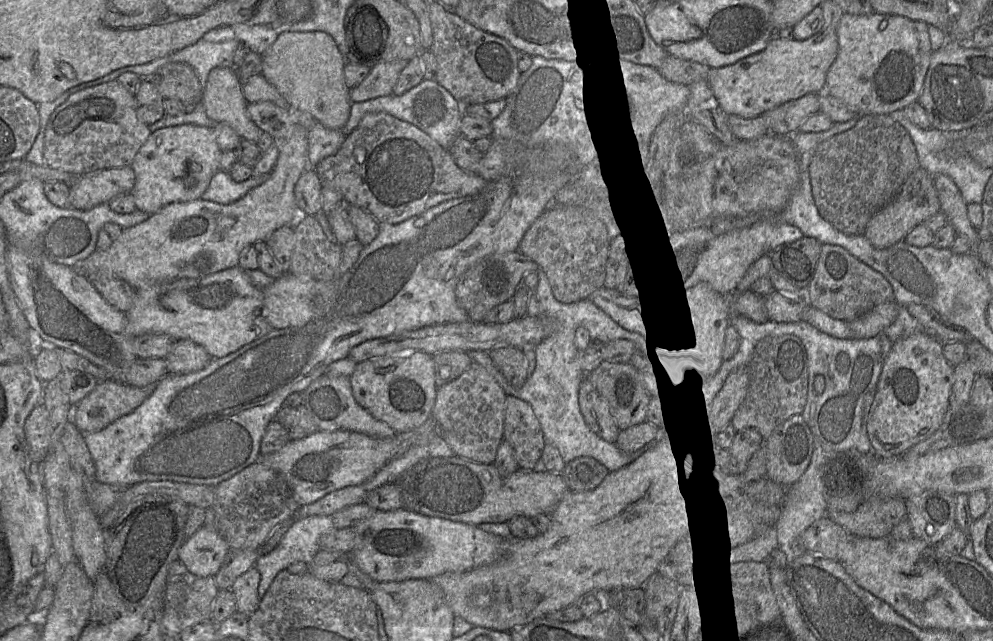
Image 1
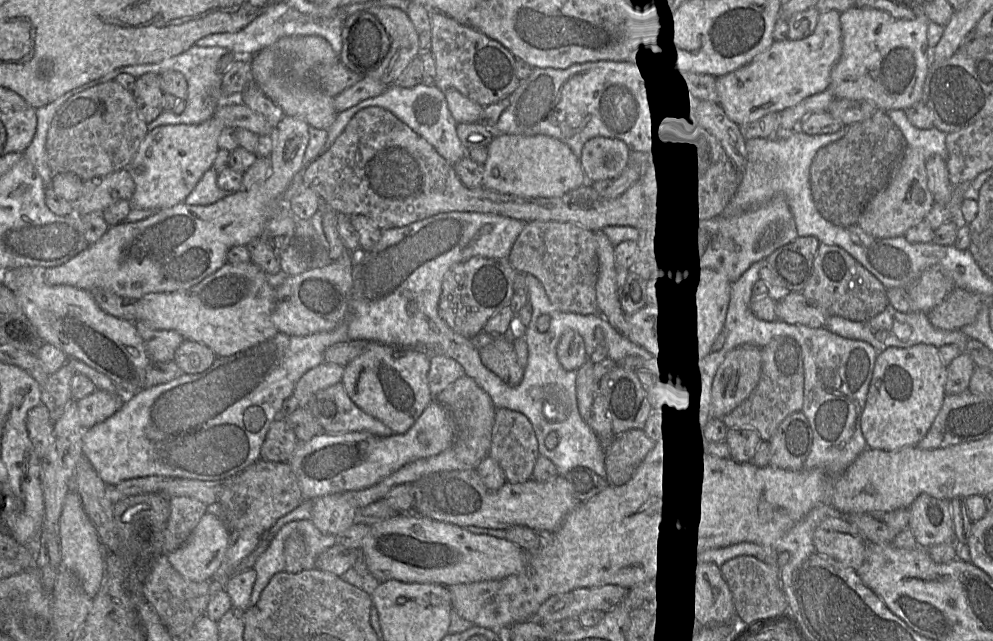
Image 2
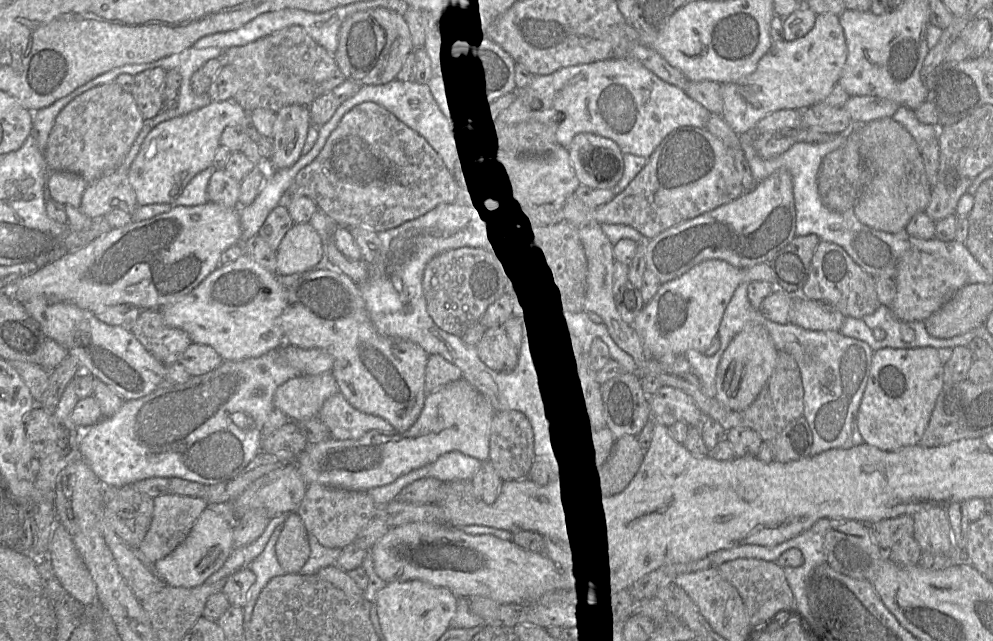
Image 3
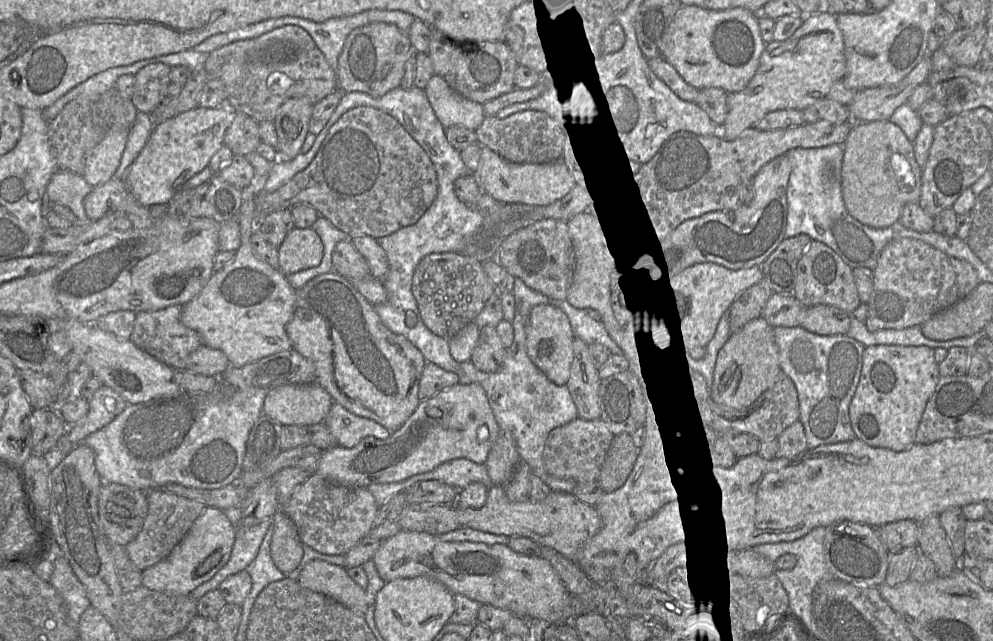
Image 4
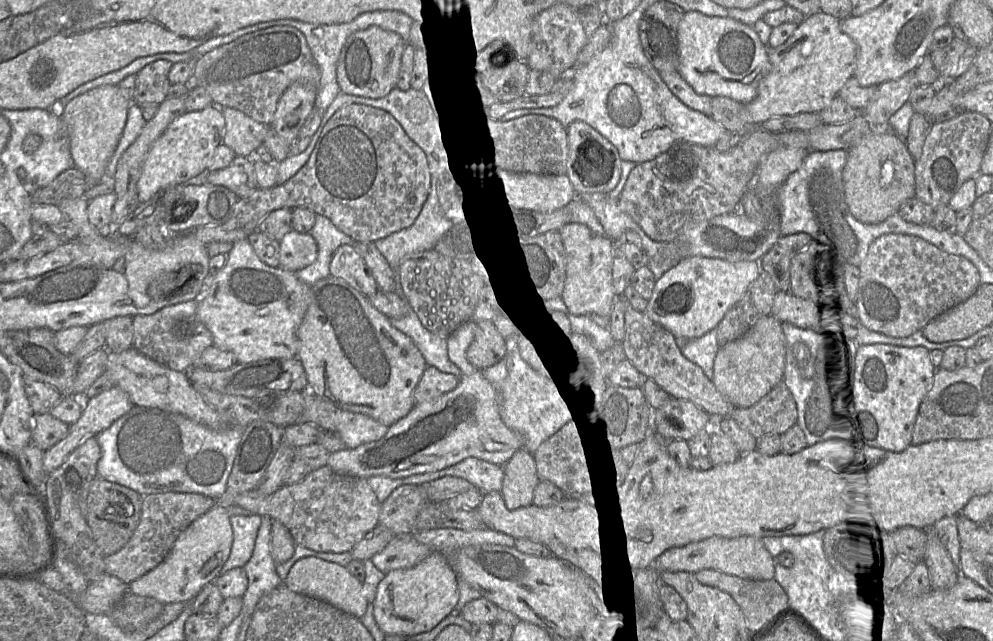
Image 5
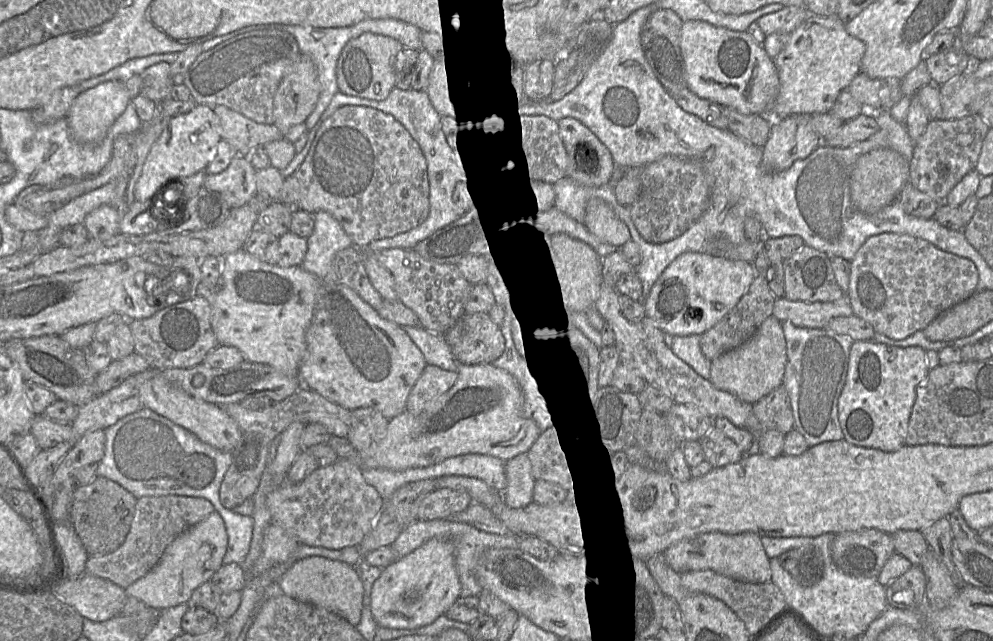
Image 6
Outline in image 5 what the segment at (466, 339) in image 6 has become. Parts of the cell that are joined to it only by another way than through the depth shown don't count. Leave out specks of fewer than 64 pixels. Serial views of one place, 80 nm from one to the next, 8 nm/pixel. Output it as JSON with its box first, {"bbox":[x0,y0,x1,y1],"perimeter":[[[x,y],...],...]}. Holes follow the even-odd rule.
{"bbox":[466,320,505,370],"perimeter":[[[490,320],[475,321],[474,339],[466,351],[468,362],[479,370],[498,363],[505,355],[505,339]]]}

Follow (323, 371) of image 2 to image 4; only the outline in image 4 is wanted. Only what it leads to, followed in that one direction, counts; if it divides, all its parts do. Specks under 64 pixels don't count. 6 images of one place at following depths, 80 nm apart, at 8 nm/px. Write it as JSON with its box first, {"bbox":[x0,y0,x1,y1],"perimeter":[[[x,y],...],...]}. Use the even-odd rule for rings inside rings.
{"bbox":[263,382,333,426],"perimeter":[[[317,382],[284,384],[266,395],[263,413],[281,425],[310,426],[323,423],[333,400]]]}

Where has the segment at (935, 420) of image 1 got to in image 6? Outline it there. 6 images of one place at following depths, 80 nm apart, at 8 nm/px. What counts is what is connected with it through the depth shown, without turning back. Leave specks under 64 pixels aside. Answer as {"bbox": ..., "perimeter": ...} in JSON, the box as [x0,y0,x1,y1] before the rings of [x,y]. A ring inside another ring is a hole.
{"bbox":[838,341,928,452],"perimeter":[[[854,341],[850,348],[846,381],[838,399],[843,439],[855,446],[883,452],[894,452],[903,447],[916,390],[928,373],[926,351],[922,347]]]}

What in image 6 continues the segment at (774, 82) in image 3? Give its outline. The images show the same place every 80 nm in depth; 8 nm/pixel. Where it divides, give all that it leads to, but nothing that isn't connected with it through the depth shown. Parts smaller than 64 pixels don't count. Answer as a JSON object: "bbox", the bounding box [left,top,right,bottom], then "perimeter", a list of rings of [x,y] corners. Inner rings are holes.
{"bbox":[770,15,865,118],"perimeter":[[[808,15],[789,35],[789,41],[773,59],[779,77],[778,95],[770,118],[829,113],[839,94],[861,72],[865,43],[847,33],[836,16]]]}

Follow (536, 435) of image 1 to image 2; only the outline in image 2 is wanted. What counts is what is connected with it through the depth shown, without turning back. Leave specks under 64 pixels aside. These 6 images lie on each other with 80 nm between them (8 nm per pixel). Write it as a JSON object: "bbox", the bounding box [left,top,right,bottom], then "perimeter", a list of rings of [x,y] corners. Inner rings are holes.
{"bbox":[489,408,538,483],"perimeter":[[[507,408],[497,409],[492,428],[489,457],[493,458],[502,468],[506,482],[522,483],[530,479],[538,456],[538,441],[529,419],[517,411]]]}

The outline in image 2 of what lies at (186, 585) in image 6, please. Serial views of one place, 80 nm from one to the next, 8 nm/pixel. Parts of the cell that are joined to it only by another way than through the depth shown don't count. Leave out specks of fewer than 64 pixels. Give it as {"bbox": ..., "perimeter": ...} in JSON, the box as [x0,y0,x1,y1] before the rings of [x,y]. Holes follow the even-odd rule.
{"bbox":[167,513,230,582],"perimeter":[[[205,513],[187,540],[167,558],[173,568],[184,578],[202,582],[212,579],[221,565],[228,547],[230,530],[225,522],[211,513]]]}

